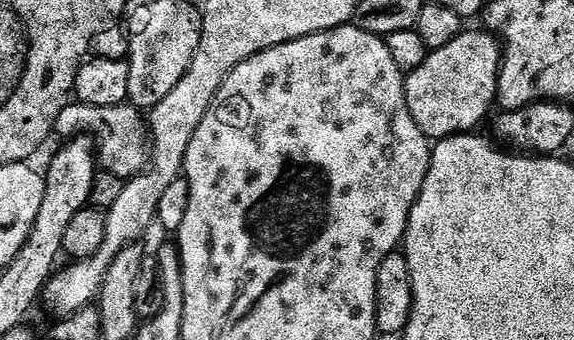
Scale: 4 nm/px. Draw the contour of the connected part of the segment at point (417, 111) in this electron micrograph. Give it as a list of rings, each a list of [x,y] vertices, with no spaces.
[[[463,51],[430,52],[424,65],[406,76],[408,111],[430,140],[473,130],[492,112],[492,103],[469,103],[469,57]]]

